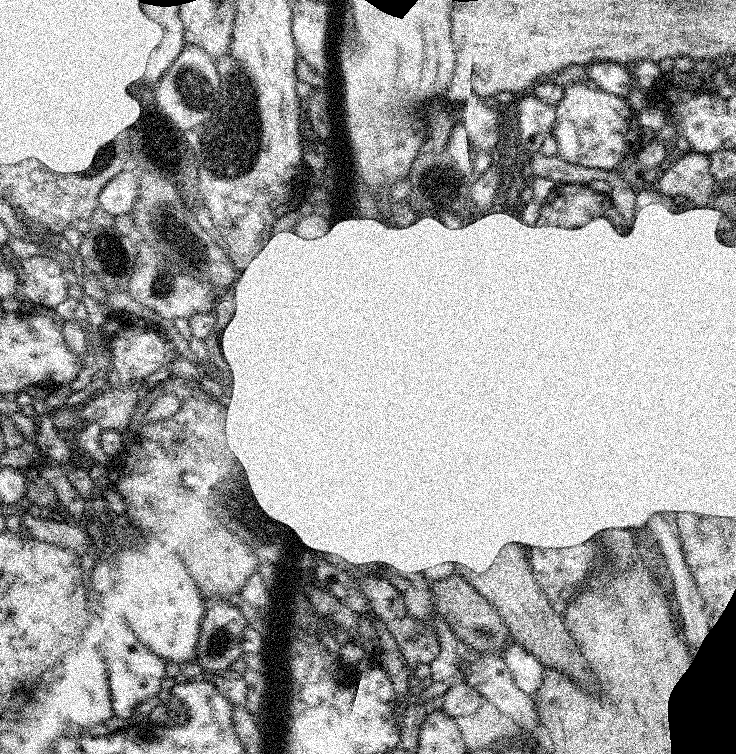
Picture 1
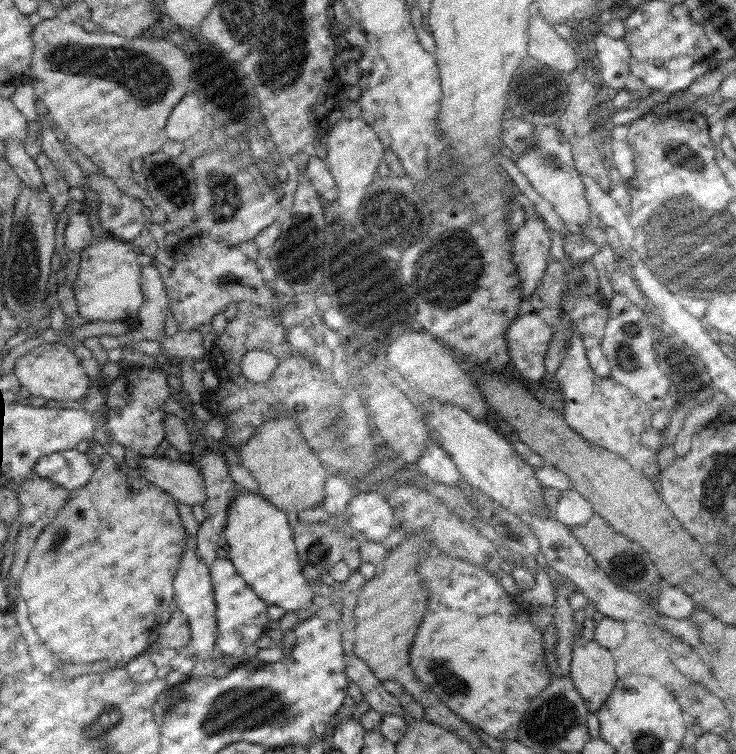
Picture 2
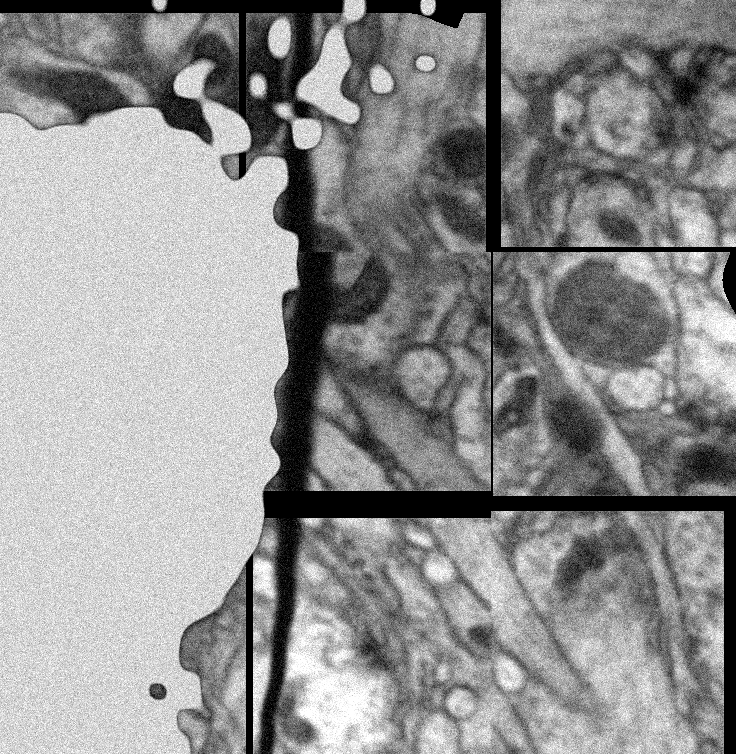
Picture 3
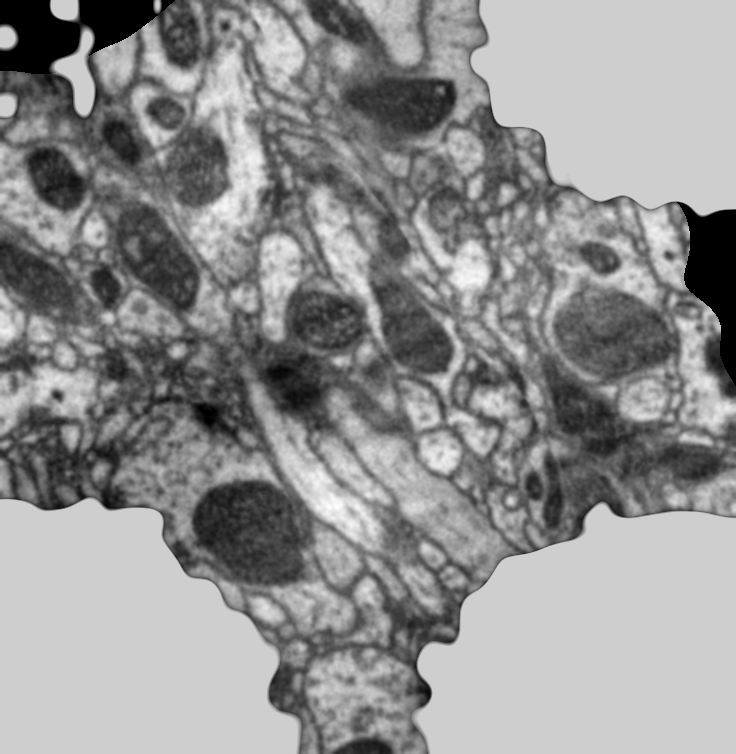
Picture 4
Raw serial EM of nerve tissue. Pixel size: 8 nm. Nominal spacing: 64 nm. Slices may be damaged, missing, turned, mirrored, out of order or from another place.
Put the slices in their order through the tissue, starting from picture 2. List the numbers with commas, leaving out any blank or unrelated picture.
2, 3, 1, 4

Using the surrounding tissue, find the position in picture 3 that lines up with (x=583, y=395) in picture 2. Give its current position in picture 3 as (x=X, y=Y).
(x=475, y=434)

